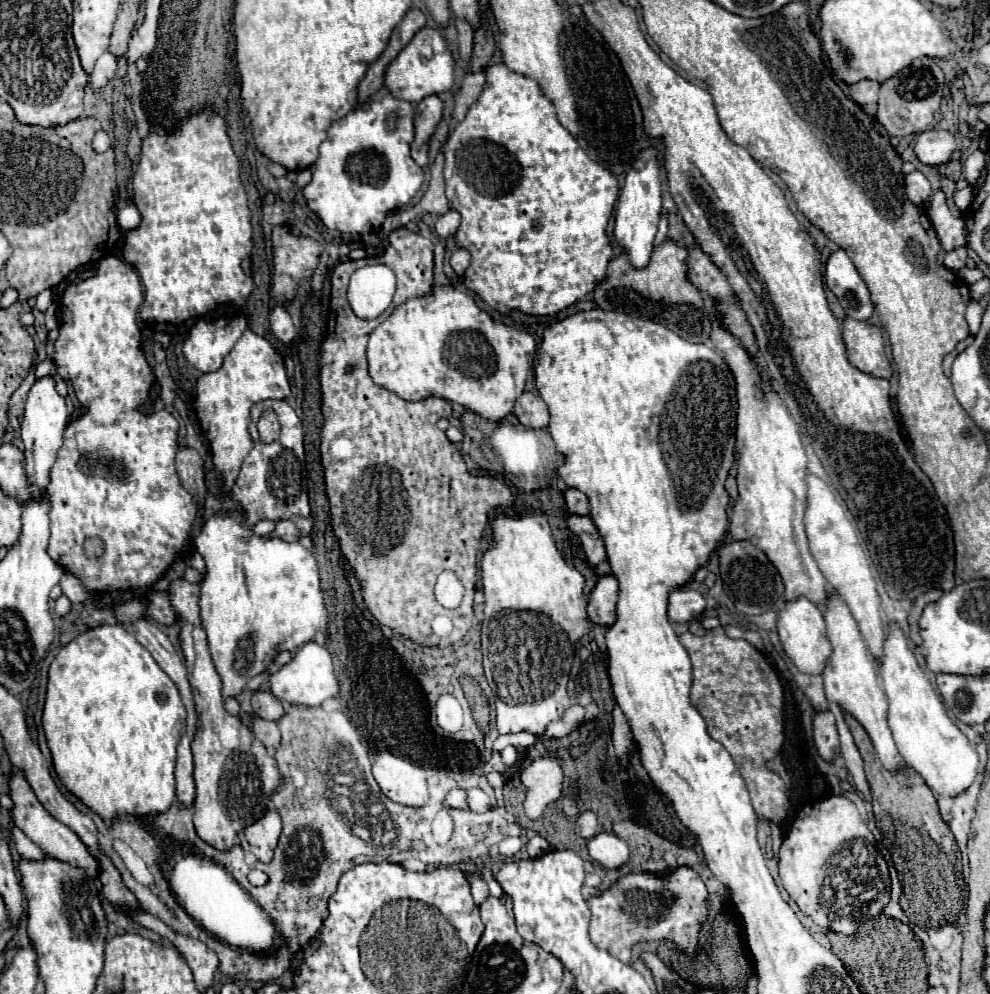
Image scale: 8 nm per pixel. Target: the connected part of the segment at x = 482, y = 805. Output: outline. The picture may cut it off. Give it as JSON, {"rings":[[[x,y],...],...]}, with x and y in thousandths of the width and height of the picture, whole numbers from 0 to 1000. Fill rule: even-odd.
{"rings":[[[478,792],[478,794],[472,794],[472,810],[476,816],[488,818],[496,814],[496,804],[490,796],[486,796],[484,792]]]}

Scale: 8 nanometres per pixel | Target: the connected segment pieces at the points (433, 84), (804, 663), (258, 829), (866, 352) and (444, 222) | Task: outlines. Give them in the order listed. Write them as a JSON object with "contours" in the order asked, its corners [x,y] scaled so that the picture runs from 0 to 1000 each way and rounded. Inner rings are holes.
{"contours":[[[[427,27],[421,35],[405,49],[389,71],[389,88],[407,102],[423,104],[431,96],[443,96],[458,88],[460,81],[460,59],[452,39],[437,27]]],[[[805,601],[801,605],[795,605],[785,619],[785,635],[793,657],[809,677],[825,679],[831,675],[833,665],[839,659],[839,647],[833,639],[833,625],[829,613],[821,605],[817,605],[815,601]]],[[[268,816],[268,820],[260,824],[260,828],[247,832],[247,836],[241,840],[241,848],[262,866],[272,868],[276,864],[282,840],[284,840],[284,822],[280,820],[280,816]]],[[[854,319],[852,323],[852,341],[856,347],[858,363],[872,375],[882,379],[900,379],[900,367],[892,353],[890,331],[876,325]]],[[[452,212],[449,216],[445,216],[439,224],[439,232],[445,240],[452,240],[456,238],[464,228],[464,214],[462,212]]]]}

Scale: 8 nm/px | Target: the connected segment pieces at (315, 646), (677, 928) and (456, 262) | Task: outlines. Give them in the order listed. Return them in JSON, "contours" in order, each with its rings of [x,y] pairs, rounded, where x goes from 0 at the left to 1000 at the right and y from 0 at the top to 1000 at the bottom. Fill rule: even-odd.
{"contours":[[[[312,645],[302,651],[298,661],[284,671],[278,679],[274,679],[274,697],[290,707],[300,707],[308,711],[322,711],[332,701],[342,701],[342,687],[336,673],[336,661],[328,649]]],[[[686,872],[674,882],[664,882],[658,878],[641,878],[625,884],[617,894],[605,902],[595,904],[597,947],[625,963],[629,969],[637,969],[635,953],[643,947],[664,947],[678,945],[694,961],[704,959],[706,931],[714,921],[714,894],[706,880],[696,872]]],[[[462,251],[462,253],[456,257],[456,261],[454,261],[454,265],[456,265],[456,269],[458,269],[458,273],[460,273],[462,277],[468,277],[468,275],[470,275],[470,271],[474,269],[474,263],[476,263],[476,257],[474,257],[470,251]]]]}

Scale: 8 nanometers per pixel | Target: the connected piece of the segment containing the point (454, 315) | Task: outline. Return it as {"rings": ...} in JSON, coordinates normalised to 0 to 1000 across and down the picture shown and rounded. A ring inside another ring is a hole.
{"rings":[[[437,289],[437,295],[403,307],[385,327],[379,329],[371,347],[373,377],[383,389],[397,393],[409,403],[445,399],[464,405],[494,424],[506,424],[518,413],[520,401],[530,393],[538,357],[540,343],[534,335],[498,323],[496,317],[482,309],[478,297],[460,289]]]}

